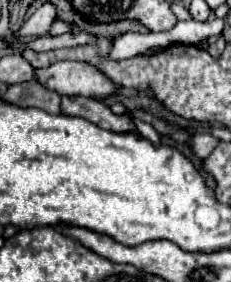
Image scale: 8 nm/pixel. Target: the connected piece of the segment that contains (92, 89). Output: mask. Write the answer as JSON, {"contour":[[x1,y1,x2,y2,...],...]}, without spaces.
{"contour":[[56,62,48,68,38,68,34,78,60,96,100,98,116,90,116,86,104,74,84,62]]}

